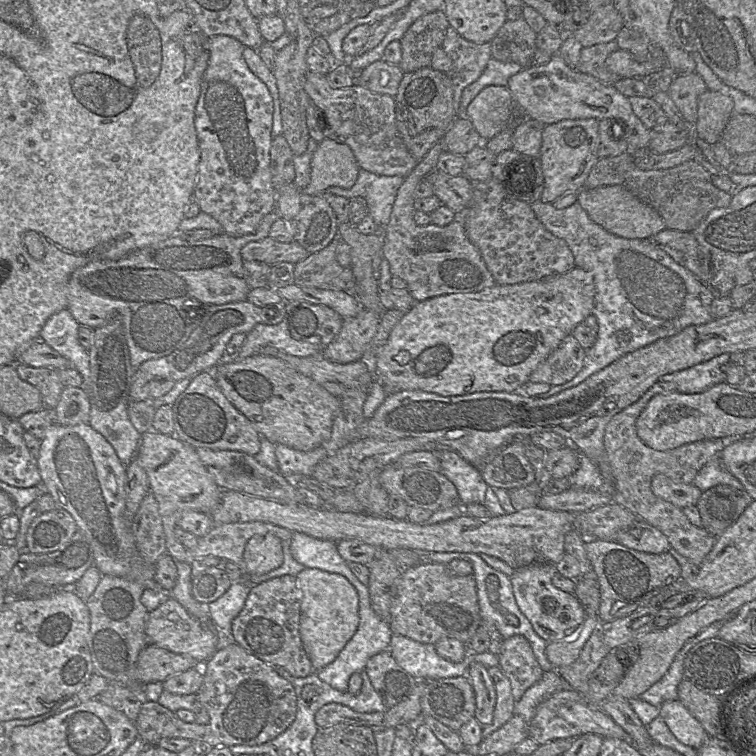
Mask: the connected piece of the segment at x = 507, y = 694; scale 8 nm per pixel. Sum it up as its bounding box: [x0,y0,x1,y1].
[483,666,516,737]

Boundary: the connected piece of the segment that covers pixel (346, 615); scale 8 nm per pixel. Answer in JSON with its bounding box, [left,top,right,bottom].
[296,568,359,671]

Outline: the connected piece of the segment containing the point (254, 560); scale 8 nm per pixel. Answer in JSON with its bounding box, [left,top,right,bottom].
[243,534,284,576]

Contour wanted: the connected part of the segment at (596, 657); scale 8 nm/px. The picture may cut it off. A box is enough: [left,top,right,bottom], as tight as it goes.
[556,629,609,693]

